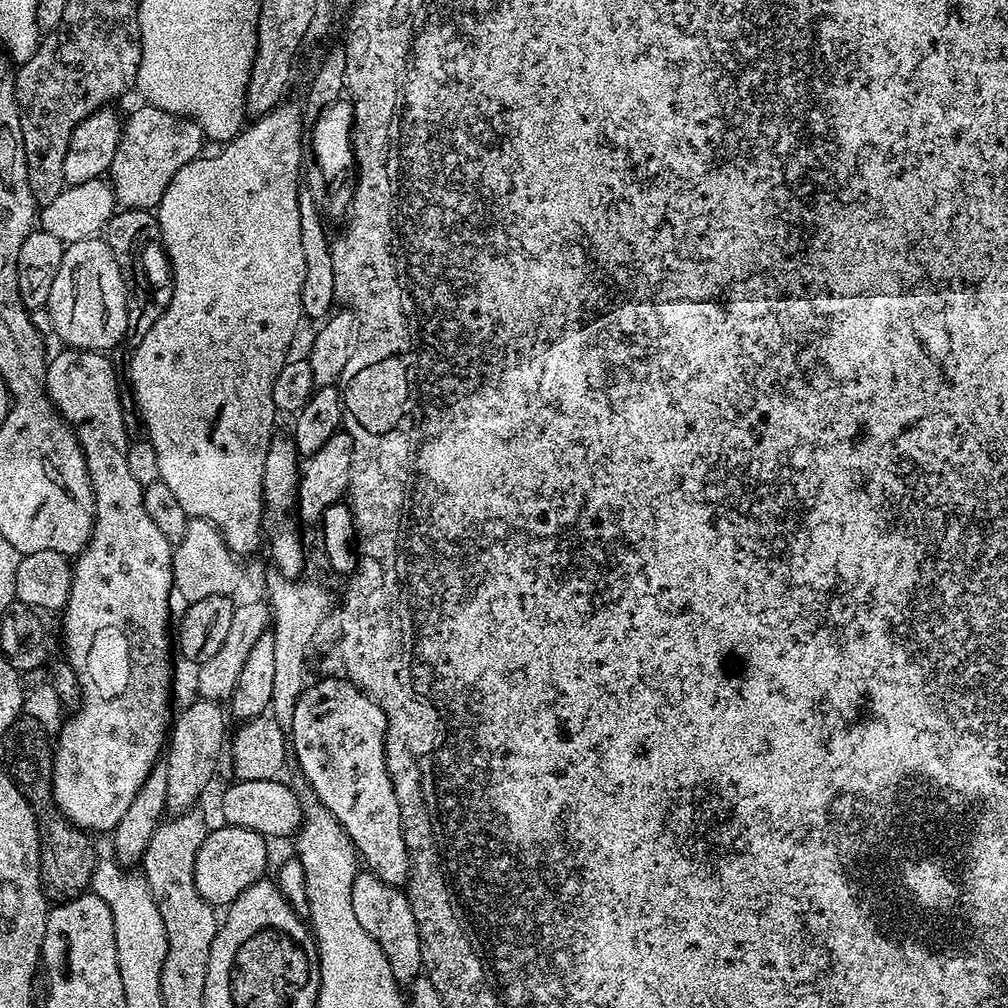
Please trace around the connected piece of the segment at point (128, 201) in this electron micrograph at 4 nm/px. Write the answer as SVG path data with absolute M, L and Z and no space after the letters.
M141 103L139 107L134 109L129 117L125 117L120 129L120 141L116 147L110 169L110 185L115 196L115 203L121 209L147 208L156 210L159 209L162 194L166 194L166 186L170 186L174 174L178 174L178 170L182 170L182 166L197 159L205 151L206 139L202 129L193 120L177 118L171 112L155 108L152 104Z

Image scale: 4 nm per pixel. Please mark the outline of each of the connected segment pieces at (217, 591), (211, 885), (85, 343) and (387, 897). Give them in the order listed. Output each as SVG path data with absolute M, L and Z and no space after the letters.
M189 519L186 534L172 549L172 586L177 597L193 604L198 598L232 596L240 584L240 568L237 557L226 546L215 524L205 520Z
M233 824L219 827L209 831L202 842L202 850L198 850L194 858L194 886L198 886L198 894L202 894L207 904L227 906L267 873L264 871L268 868L269 841L249 828Z
M95 235L65 247L62 266L58 266L58 274L54 274L54 286L50 286L50 298L46 307L52 323L51 331L56 332L61 345L85 352L107 353L108 348L123 341L126 334L126 289L122 274L118 270L118 262L114 262L114 254L107 239Z
M360 870L354 878L350 902L354 902L354 914L358 917L362 930L366 930L366 934L370 934L374 942L378 942L382 954L386 954L386 962L390 962L390 970L397 984L410 985L416 976L421 975L424 959L414 910L407 895L397 885L387 884L372 872Z

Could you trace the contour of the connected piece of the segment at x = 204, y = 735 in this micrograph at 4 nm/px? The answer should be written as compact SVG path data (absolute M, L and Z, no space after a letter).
M196 698L193 704L186 705L177 716L175 713L170 724L170 739L166 744L166 759L163 761L166 766L165 802L173 813L189 811L195 805L192 803L207 790L220 764L220 751L225 751L226 737L230 732L224 721L224 712L226 716L223 703Z

